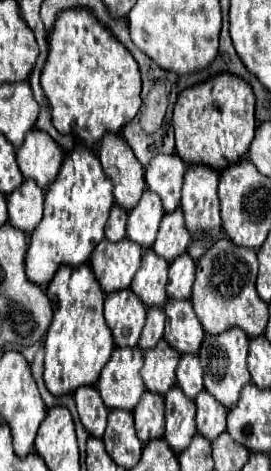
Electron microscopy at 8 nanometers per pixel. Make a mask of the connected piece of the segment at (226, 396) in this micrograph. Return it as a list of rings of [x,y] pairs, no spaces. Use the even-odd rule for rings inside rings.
[[[232,327],[232,329],[224,331],[224,333],[220,333],[220,335],[206,335],[204,343],[202,343],[202,349],[198,353],[198,357],[202,361],[202,369],[204,369],[204,387],[226,409],[234,407],[242,387],[250,383],[250,373],[248,373],[248,365],[246,365],[248,343],[250,343],[248,335],[242,329]]]

